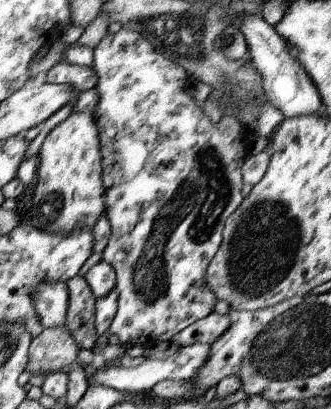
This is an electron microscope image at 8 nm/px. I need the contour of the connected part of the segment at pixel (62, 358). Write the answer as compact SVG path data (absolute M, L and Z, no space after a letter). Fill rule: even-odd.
M59 326L44 328L37 338L32 338L28 351L25 372L47 374L67 370L68 366L78 361L80 348L67 327Z

